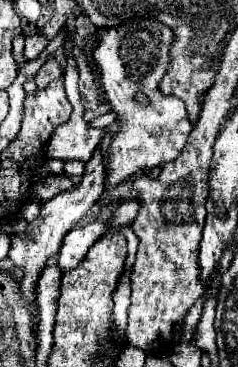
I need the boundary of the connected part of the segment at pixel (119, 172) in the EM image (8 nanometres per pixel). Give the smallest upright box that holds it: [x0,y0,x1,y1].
[95,20,193,202]

